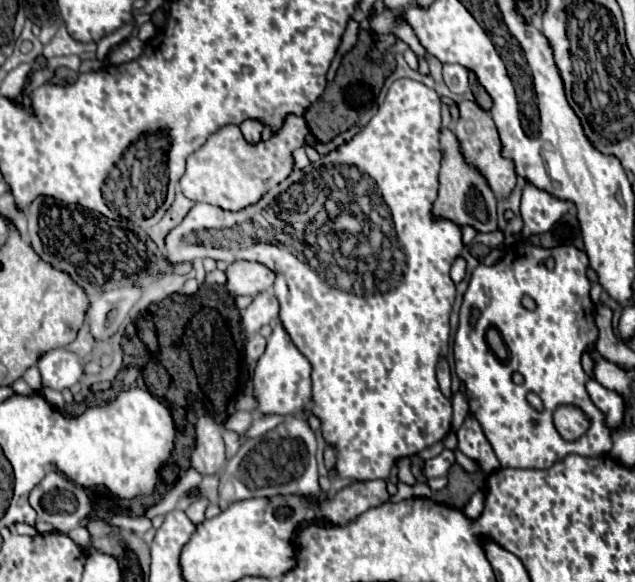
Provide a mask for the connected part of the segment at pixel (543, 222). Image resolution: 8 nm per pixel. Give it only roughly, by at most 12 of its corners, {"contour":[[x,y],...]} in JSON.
{"contour":[[526,184],[520,204],[524,238],[548,232],[570,202]]}

